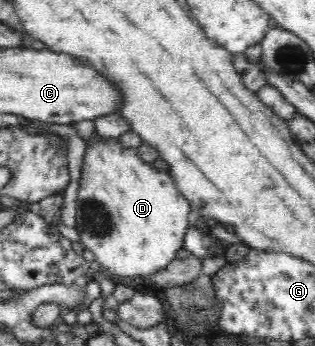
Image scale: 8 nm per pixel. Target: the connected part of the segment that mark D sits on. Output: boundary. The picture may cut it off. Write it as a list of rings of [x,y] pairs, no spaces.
[[[101,139],[87,147],[83,171],[80,173],[79,196],[77,198],[75,229],[79,231],[79,242],[84,249],[95,254],[95,260],[111,274],[111,279],[150,278],[178,257],[184,247],[184,235],[189,229],[194,214],[185,196],[178,191],[173,177],[151,167],[142,160],[138,149],[125,149],[114,139]]]

